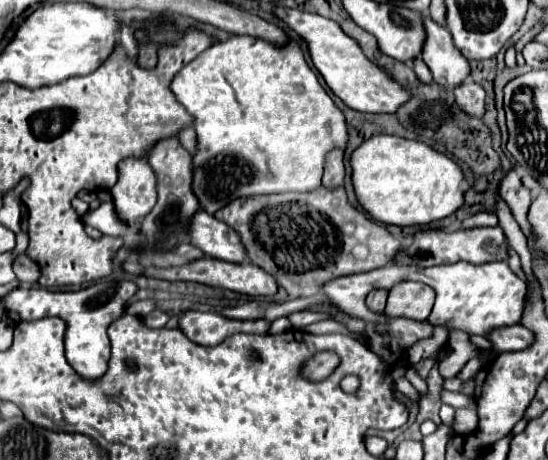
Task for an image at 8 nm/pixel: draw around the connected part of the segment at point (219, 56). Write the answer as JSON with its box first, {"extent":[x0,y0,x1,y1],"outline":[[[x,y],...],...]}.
{"extent":[171,36,349,214],"outline":[[[229,36],[225,42],[213,44],[209,50],[205,50],[201,56],[197,56],[193,62],[189,62],[181,72],[173,78],[171,90],[175,92],[177,100],[187,108],[189,114],[195,118],[195,132],[199,138],[199,152],[193,156],[193,192],[201,202],[201,208],[209,214],[215,214],[221,206],[227,202],[239,198],[239,196],[255,196],[255,194],[273,194],[273,192],[309,192],[321,186],[325,156],[333,148],[345,150],[349,142],[349,130],[343,112],[337,108],[337,104],[331,100],[331,96],[321,88],[315,72],[305,62],[303,50],[295,40],[289,40],[285,46],[273,46],[273,42],[263,38],[249,38],[249,36]]]}

